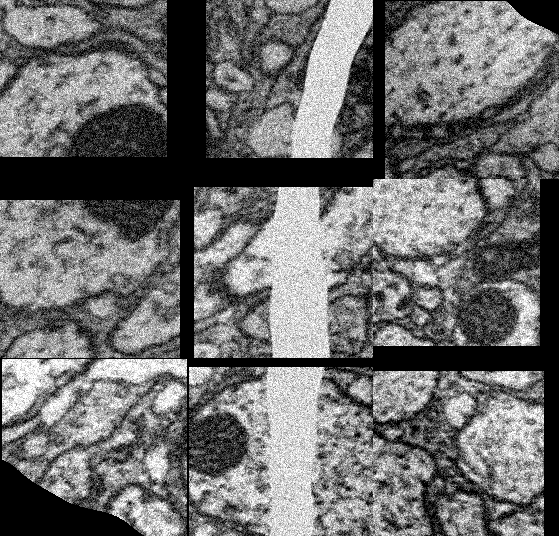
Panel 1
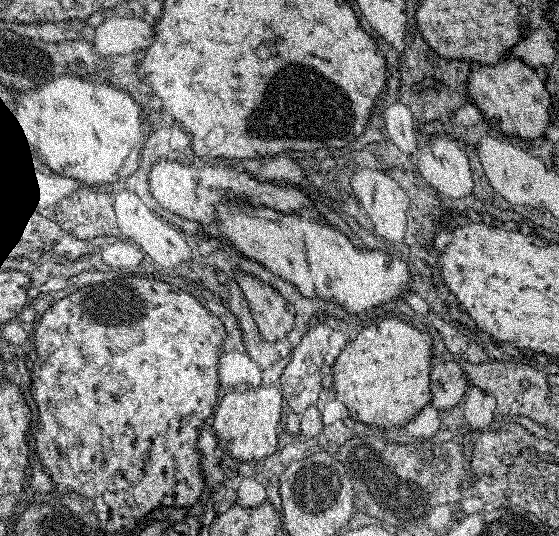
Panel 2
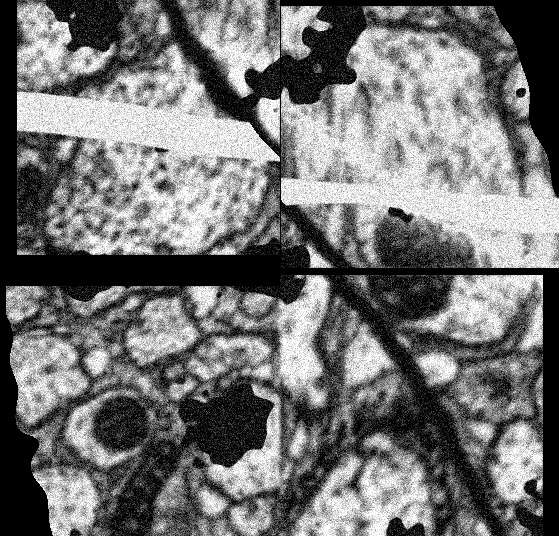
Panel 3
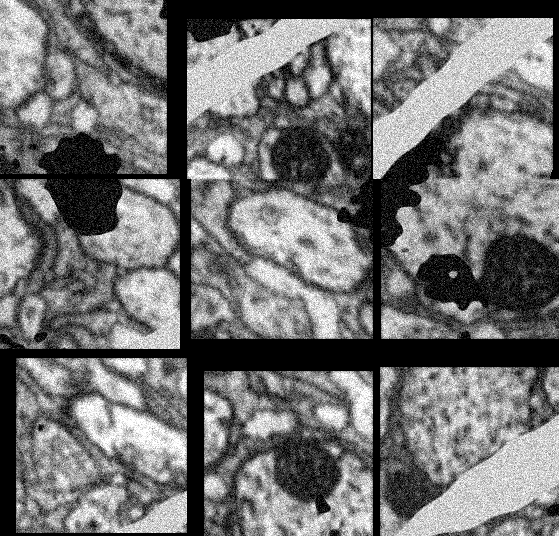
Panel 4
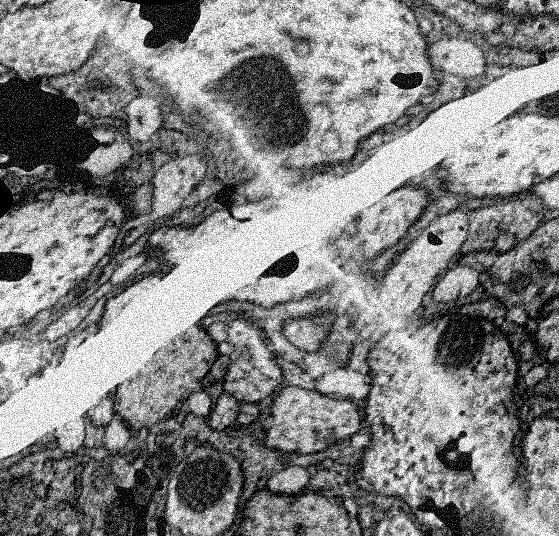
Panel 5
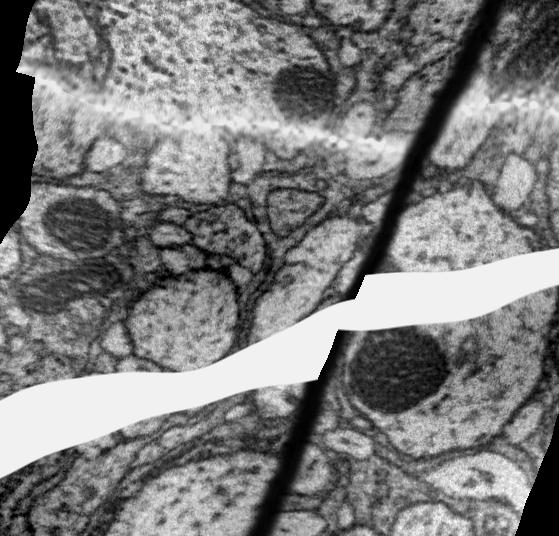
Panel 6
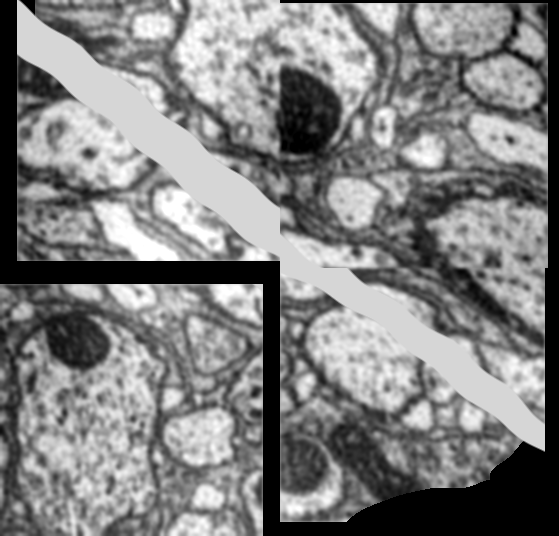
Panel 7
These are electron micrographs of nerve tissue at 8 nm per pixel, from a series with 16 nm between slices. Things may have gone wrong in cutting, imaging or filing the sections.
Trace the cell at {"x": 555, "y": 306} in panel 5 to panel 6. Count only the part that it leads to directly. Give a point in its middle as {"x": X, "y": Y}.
{"x": 363, "y": 6}

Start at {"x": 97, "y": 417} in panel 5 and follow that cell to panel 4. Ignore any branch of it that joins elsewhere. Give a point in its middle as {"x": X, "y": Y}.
{"x": 62, "y": 82}

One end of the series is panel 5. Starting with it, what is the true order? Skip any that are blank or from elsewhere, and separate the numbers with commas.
5, 3, 2, 6, 7, 1, 4

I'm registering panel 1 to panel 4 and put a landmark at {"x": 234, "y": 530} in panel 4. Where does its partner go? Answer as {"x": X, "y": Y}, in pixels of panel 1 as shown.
{"x": 254, "y": 531}

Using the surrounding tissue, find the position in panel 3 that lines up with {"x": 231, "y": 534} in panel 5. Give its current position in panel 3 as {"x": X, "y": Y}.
{"x": 60, "y": 416}

